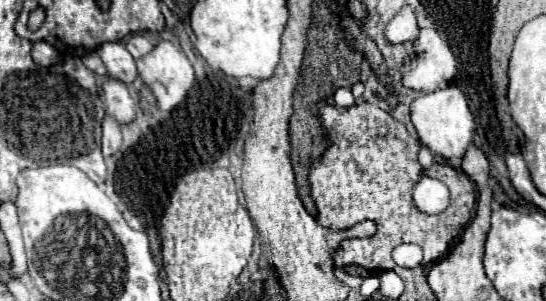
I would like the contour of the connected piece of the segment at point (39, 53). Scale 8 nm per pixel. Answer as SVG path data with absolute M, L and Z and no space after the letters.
M35 42L31 54L33 54L33 60L35 60L39 66L51 66L57 50L55 50L51 44L47 44L47 42Z

